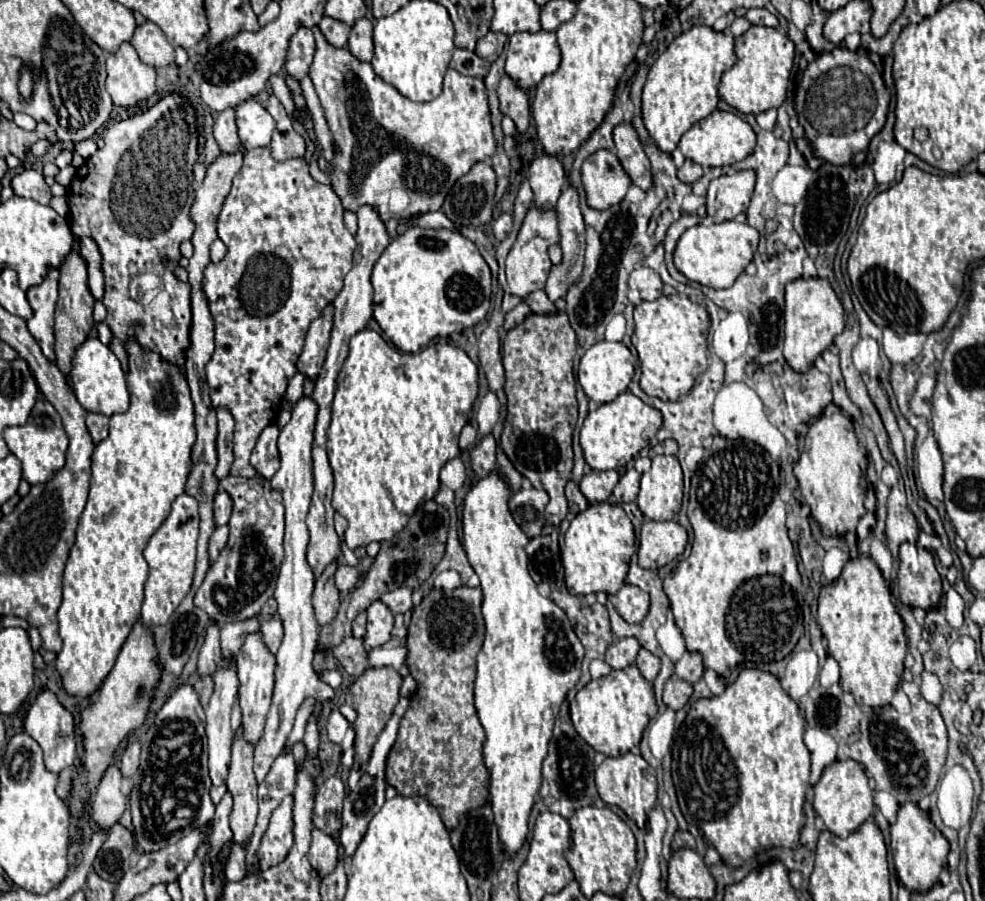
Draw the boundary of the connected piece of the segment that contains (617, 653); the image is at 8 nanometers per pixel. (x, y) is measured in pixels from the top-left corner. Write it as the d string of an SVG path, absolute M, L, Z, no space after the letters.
M635 637L619 639L619 641L615 641L615 643L609 645L609 649L605 653L605 661L613 669L625 669L625 667L629 667L629 665L635 663L639 649L641 649L641 645L637 643Z

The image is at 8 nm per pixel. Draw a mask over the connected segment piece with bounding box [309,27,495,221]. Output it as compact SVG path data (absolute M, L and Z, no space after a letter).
M313 27L313 33L317 39L317 51L315 51L309 77L313 79L315 91L319 95L323 115L331 129L333 143L337 143L337 151L333 153L333 159L331 159L333 171L327 175L331 179L333 191L343 203L343 209L357 213L357 207L369 205L381 215L381 221L387 221L393 217L387 207L389 189L399 187L411 197L407 215L439 211L453 183L461 175L465 175L477 161L491 157L495 151L495 137L491 131L487 91L485 91L483 79L467 77L457 73L455 69L447 69L443 93L433 101L415 103L405 99L395 87L391 87L381 77L377 77L369 63L361 63L359 59L355 59L347 51L347 47L343 49L331 47L317 27Z

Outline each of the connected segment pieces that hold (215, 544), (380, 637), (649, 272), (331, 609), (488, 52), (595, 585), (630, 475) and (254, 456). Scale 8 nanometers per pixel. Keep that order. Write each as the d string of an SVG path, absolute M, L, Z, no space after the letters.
M223 525L223 527L217 527L215 533L211 535L209 539L209 565L213 565L217 561L217 555L223 551L225 543L227 543L227 535L229 535L229 527Z
M379 599L371 603L367 609L367 635L365 635L365 649L371 651L385 641L391 639L391 629L393 629L393 613L385 603Z
M637 265L635 271L631 273L629 287L637 289L641 293L641 299L645 299L645 301L655 301L657 297L663 295L661 277L653 269L643 267L643 265Z
M331 563L321 579L315 583L315 591L313 591L313 609L315 609L315 617L319 621L319 625L329 623L339 607L339 589L335 585L335 571L339 567L337 563Z
M489 31L485 37L481 37L477 41L477 47L475 47L475 53L487 61L493 63L493 59L497 59L497 55L501 55L503 47L505 47L505 41L507 37L503 33L495 33L495 31Z
M593 503L587 511L579 513L567 533L565 548L561 551L565 573L565 583L573 595L589 593L609 593L615 595L627 577L631 555L635 553L635 531L633 523L619 505L613 503Z
M629 467L621 475L617 487L613 489L613 497L615 503L631 503L637 499L637 495L639 495L639 473L633 467Z
M277 425L265 427L263 433L257 439L253 453L251 453L251 465L265 479L271 479L277 473L277 467L279 467L277 439L279 439L279 427Z

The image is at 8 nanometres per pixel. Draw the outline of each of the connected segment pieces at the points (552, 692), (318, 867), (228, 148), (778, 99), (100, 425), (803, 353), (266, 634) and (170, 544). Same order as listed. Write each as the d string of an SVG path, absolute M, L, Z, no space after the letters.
M491 473L489 477L481 479L465 497L465 507L463 507L463 547L467 551L467 557L475 569L475 573L479 575L481 579L481 589L483 589L483 617L485 617L485 643L479 651L479 655L476 657L476 678L475 678L475 709L477 715L479 715L479 721L485 729L485 745L483 745L483 757L485 757L485 767L489 771L489 803L491 803L491 809L493 809L493 815L495 815L495 823L497 823L497 829L499 829L499 839L501 839L501 845L503 845L503 853L505 855L515 855L523 843L525 843L525 837L527 837L527 821L529 821L529 813L531 813L531 807L535 803L535 795L539 793L541 789L541 765L543 765L543 759L547 756L547 745L549 745L549 739L551 739L551 731L553 731L553 719L545 719L545 711L551 709L551 707L561 707L565 695L569 689L575 687L575 683L579 681L581 677L581 661L583 661L583 645L581 641L577 639L567 615L547 597L541 597L539 591L537 591L537 585L535 581L531 579L529 575L529 569L527 569L527 553L525 553L525 545L529 543L527 535L521 531L521 527L517 527L517 523L513 521L509 509L507 509L507 499L509 499L509 489L505 485L505 481L497 475L497 473Z
M313 827L313 835L311 835L311 847L307 851L307 859L311 863L311 867L321 875L329 875L335 869L337 863L337 843L331 835L327 835L325 831Z
M225 109L223 113L219 113L213 125L213 137L221 153L233 155L233 151L241 151L241 141L237 137L237 125L235 125L235 109Z
M751 25L743 35L735 39L737 63L723 73L719 83L719 97L727 101L739 113L763 113L767 109L777 109L785 101L789 73L793 67L793 41L773 27Z
M87 413L87 431L97 445L101 439L105 439L105 435L109 435L109 419L99 413Z
M821 277L793 279L785 285L785 347L783 355L795 371L807 371L815 357L821 355L833 339L843 333L845 315L831 283Z
M273 615L271 619L265 619L261 623L261 637L265 639L265 647L269 647L269 651L275 655L281 639L283 639L283 627L281 627L281 619L277 615Z
M183 493L173 505L169 517L149 539L143 557L149 563L149 579L145 583L145 601L141 609L141 619L145 625L163 625L169 621L181 599L191 591L195 573L195 547L199 537L199 511L197 501Z

